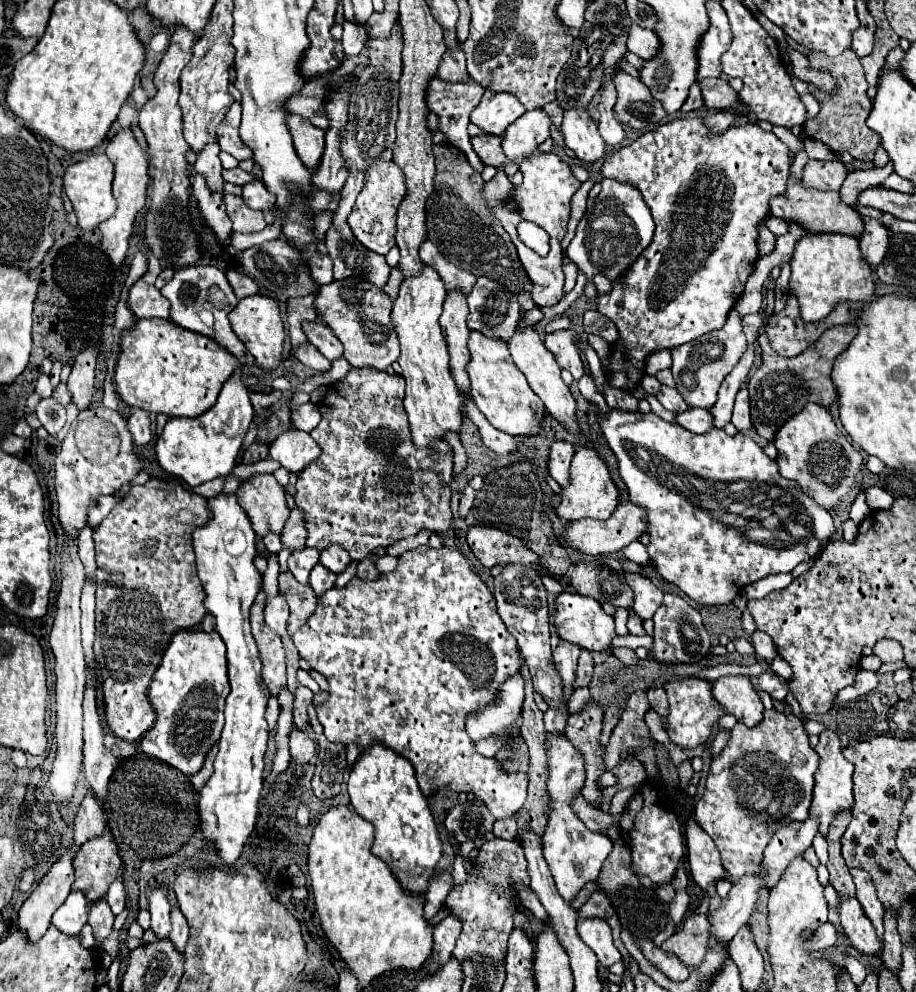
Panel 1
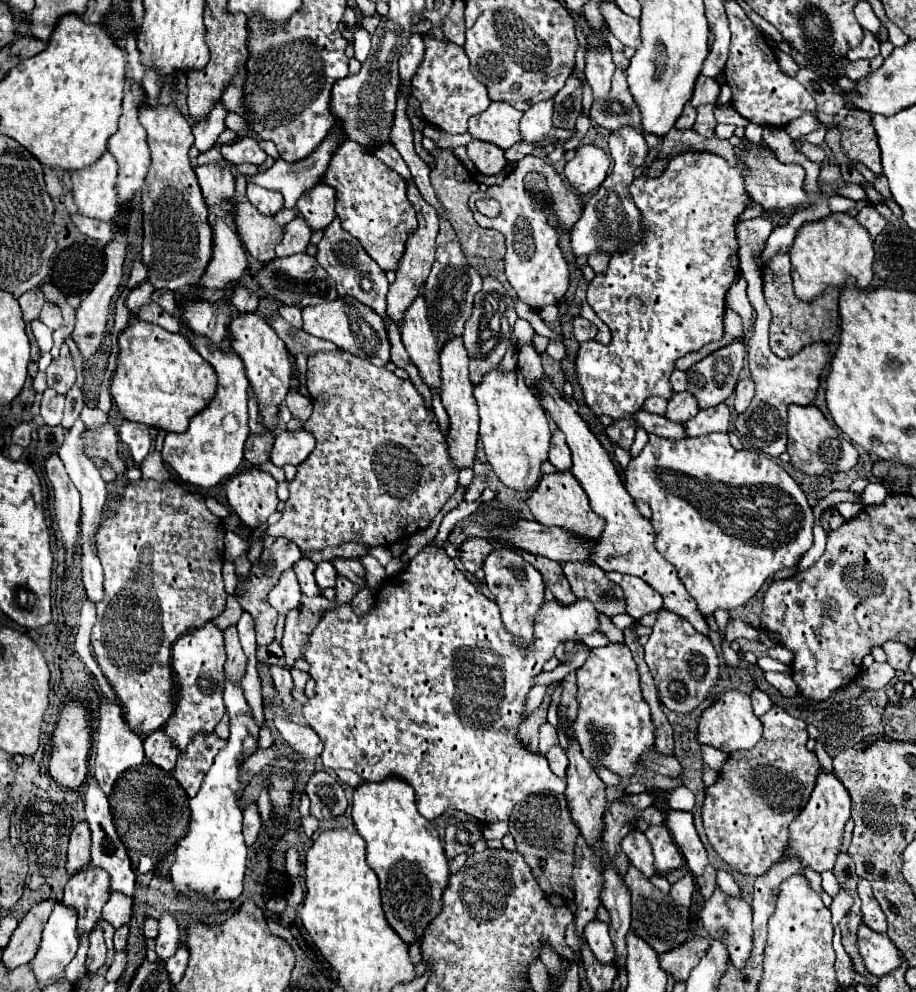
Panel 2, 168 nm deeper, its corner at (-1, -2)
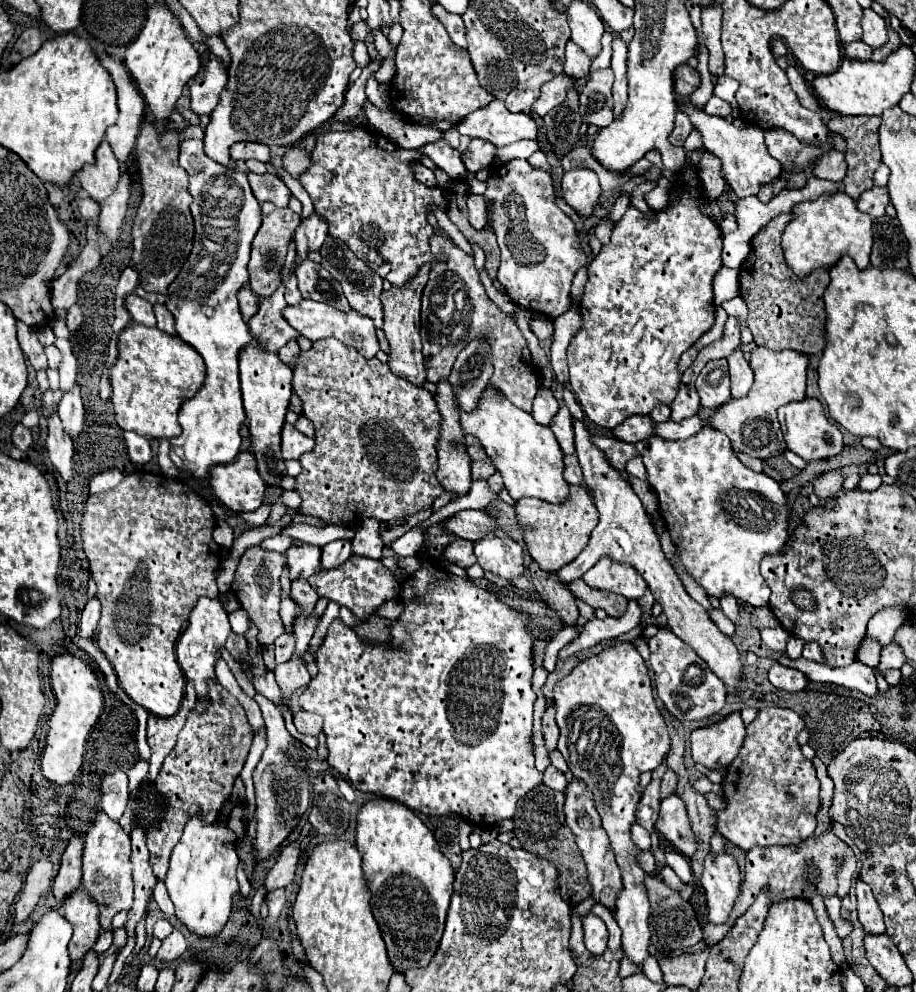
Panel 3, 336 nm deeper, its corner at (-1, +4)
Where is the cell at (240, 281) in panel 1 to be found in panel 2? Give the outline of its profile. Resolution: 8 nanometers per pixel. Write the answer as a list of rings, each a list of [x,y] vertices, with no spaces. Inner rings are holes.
[[[236,286],[234,294],[230,296],[230,304],[240,312],[240,314],[252,314],[258,308],[258,296],[250,294],[244,286]]]

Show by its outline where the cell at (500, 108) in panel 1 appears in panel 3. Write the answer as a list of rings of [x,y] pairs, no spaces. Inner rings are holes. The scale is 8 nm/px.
[[[492,100],[488,106],[468,114],[460,124],[458,132],[470,138],[484,138],[494,146],[508,146],[518,140],[536,138],[536,122],[530,114],[508,112],[502,100]]]

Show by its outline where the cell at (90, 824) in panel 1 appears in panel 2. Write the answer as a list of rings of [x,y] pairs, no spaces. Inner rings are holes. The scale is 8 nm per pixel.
[[[82,822],[82,824],[76,824],[70,834],[66,870],[72,876],[84,870],[88,864],[90,864],[90,830],[88,830],[88,824]]]

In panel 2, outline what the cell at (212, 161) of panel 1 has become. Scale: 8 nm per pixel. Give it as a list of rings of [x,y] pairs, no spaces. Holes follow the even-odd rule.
[[[218,102],[218,106],[214,106],[214,110],[210,110],[210,118],[206,118],[206,122],[192,126],[192,134],[196,138],[196,148],[200,152],[206,152],[208,148],[212,148],[216,138],[224,132],[226,114],[228,114],[228,110],[222,106],[222,102]]]

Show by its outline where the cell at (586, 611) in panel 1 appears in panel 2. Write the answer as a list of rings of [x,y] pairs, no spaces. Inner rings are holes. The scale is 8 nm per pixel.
[[[426,544],[424,550],[418,552],[400,574],[384,580],[382,588],[376,594],[376,604],[374,604],[372,612],[368,612],[366,616],[356,616],[354,610],[350,608],[350,604],[338,606],[332,612],[324,614],[324,618],[318,622],[318,626],[314,628],[314,632],[310,636],[304,658],[310,662],[310,676],[316,682],[316,696],[304,704],[302,714],[304,714],[304,720],[320,734],[320,738],[324,742],[324,752],[320,756],[322,764],[330,770],[336,770],[336,768],[354,770],[366,782],[382,782],[390,776],[408,782],[416,792],[418,812],[426,820],[434,820],[434,818],[442,816],[446,810],[462,810],[462,812],[474,816],[478,822],[490,824],[490,822],[498,822],[498,820],[508,820],[512,808],[520,800],[524,800],[528,794],[536,794],[536,792],[564,794],[566,778],[554,776],[548,766],[548,760],[542,754],[528,750],[528,746],[518,736],[518,728],[522,724],[522,714],[524,714],[524,704],[526,704],[528,692],[534,686],[534,676],[538,676],[542,672],[544,662],[552,658],[554,648],[560,642],[566,642],[568,638],[578,642],[582,636],[598,632],[598,612],[590,604],[592,602],[588,602],[588,600],[576,600],[572,606],[560,606],[556,600],[544,602],[542,610],[538,612],[538,620],[536,620],[534,650],[530,650],[530,646],[522,646],[522,642],[518,642],[518,638],[514,638],[506,630],[506,626],[502,626],[498,604],[492,602],[490,598],[486,598],[482,592],[478,592],[476,586],[472,582],[468,582],[468,578],[464,578],[464,574],[454,566],[454,562],[448,558],[444,548]]]

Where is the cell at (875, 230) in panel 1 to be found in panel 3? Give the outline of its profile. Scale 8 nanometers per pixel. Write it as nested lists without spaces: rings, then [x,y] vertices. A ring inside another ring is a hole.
[[[870,188],[860,196],[858,210],[870,214],[872,218],[878,218],[884,214],[884,208],[888,202],[890,202],[890,198],[888,198],[886,188]]]

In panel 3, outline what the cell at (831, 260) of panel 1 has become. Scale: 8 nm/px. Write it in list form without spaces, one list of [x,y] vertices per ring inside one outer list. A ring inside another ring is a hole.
[[[844,192],[800,202],[792,208],[792,220],[782,236],[782,250],[788,268],[798,278],[806,278],[818,268],[830,270],[842,256],[850,256],[858,268],[866,270],[870,266],[872,250],[872,220],[870,216],[858,212],[856,202]]]

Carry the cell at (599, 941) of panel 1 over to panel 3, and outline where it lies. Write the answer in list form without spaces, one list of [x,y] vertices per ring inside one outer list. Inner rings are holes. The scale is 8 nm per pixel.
[[[594,914],[584,916],[584,944],[592,954],[602,954],[608,942],[608,928],[602,918]]]

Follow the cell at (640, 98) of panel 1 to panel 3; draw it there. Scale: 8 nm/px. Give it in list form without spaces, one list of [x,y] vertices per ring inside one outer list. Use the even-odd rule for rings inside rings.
[[[610,68],[592,72],[586,88],[580,92],[580,112],[584,122],[596,124],[598,128],[604,128],[606,124],[614,122],[612,84],[614,74]]]

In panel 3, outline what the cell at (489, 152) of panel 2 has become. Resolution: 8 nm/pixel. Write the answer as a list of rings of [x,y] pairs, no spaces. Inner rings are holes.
[[[472,138],[470,146],[462,154],[462,160],[468,172],[478,172],[488,168],[494,158],[496,158],[496,146],[482,138]]]

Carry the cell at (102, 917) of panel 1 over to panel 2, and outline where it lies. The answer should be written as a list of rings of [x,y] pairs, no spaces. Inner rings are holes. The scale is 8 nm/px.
[[[96,926],[94,934],[90,934],[90,950],[88,950],[88,958],[86,958],[88,974],[96,974],[104,962],[106,962],[106,944],[104,944],[104,936],[102,936],[102,928]]]

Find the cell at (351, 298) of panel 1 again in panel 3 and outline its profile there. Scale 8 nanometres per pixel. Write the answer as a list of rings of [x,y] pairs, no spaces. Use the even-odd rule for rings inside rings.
[[[302,300],[296,306],[286,306],[284,308],[284,318],[288,320],[288,324],[292,328],[296,328],[302,336],[306,336],[308,340],[316,342],[320,338],[336,338],[346,346],[356,348],[362,356],[366,358],[374,358],[376,352],[380,350],[378,338],[376,338],[376,326],[368,316],[358,314],[354,308],[350,308],[348,312],[336,310],[324,302],[314,302],[314,300]]]

